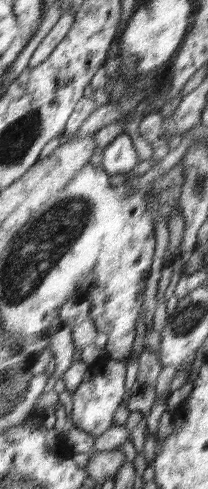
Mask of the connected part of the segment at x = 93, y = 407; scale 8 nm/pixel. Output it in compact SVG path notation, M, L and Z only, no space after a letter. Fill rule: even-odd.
M109 360L99 372L91 370L77 387L73 397L73 424L94 437L113 425L113 417L125 394L125 360Z

